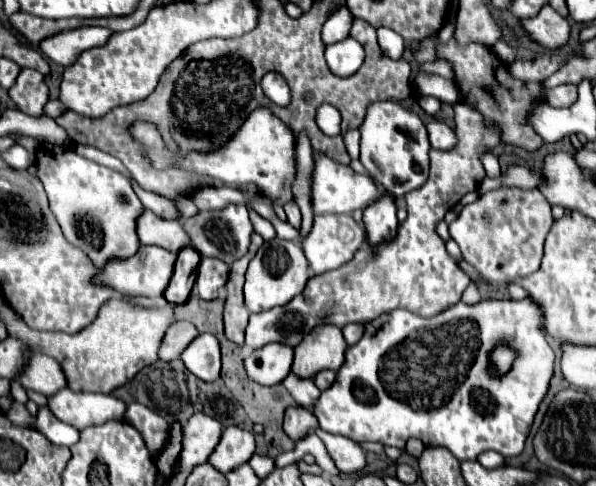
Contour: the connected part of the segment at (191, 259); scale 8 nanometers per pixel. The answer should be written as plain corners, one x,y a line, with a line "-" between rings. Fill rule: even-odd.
185,247
179,251
175,273
169,281
169,287
165,289
165,299
171,303
185,303
193,283
197,279
197,263
201,261
201,255
195,251
195,247

